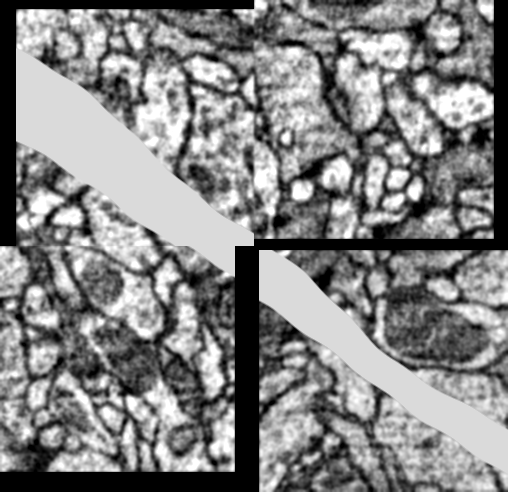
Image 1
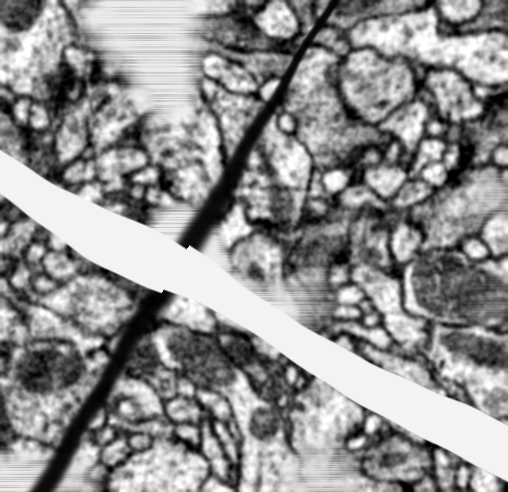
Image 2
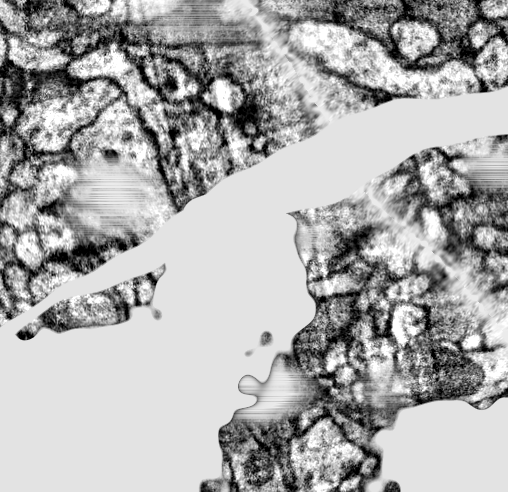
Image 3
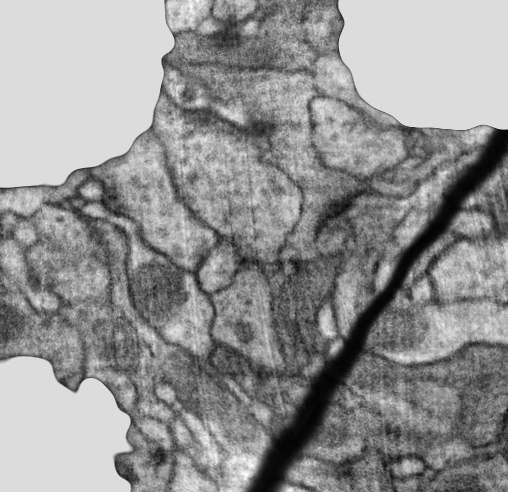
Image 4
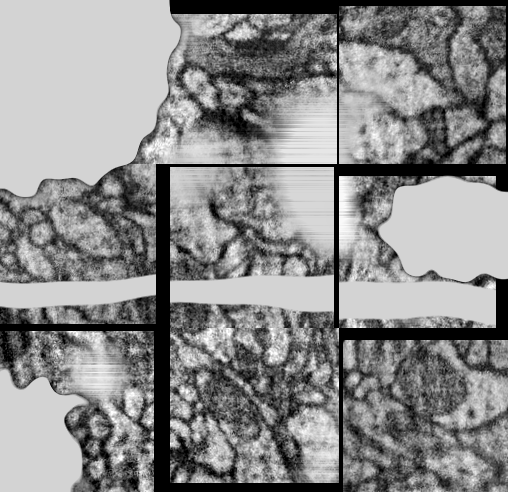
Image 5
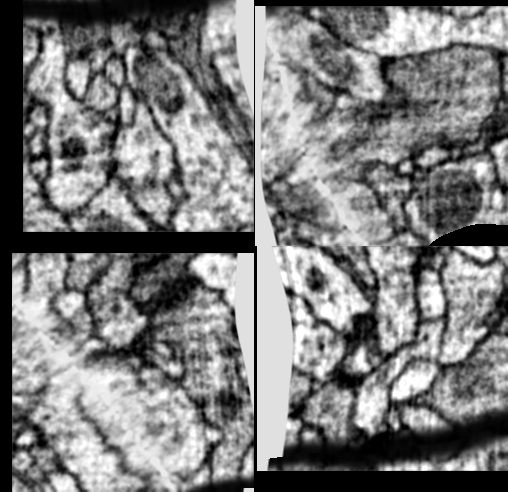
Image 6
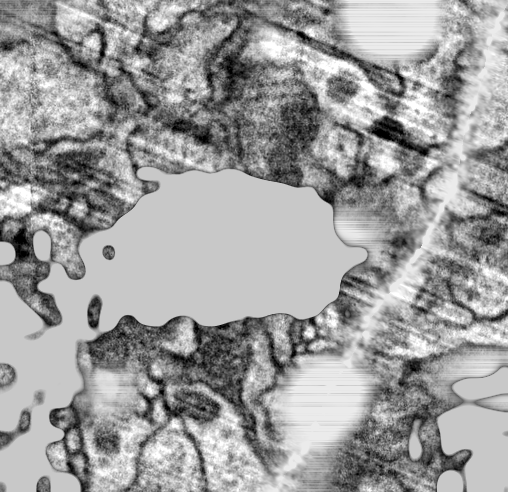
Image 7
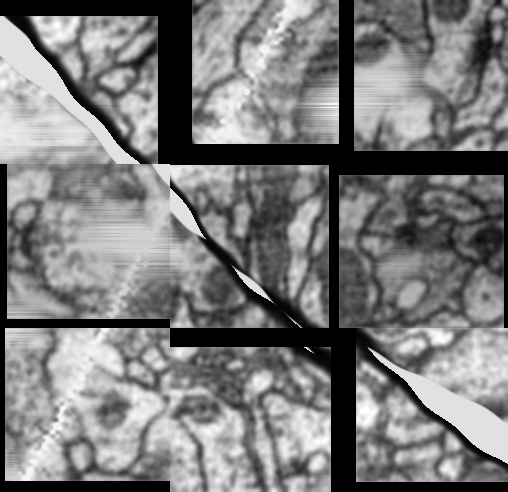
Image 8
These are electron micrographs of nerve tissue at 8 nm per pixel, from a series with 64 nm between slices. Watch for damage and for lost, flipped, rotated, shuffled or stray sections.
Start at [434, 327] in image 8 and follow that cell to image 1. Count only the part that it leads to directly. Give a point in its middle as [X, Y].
[442, 286]

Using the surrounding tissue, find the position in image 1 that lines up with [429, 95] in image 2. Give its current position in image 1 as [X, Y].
[397, 126]

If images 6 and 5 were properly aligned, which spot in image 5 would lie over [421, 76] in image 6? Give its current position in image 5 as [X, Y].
[481, 443]

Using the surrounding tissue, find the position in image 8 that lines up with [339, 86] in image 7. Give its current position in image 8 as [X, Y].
[365, 50]

